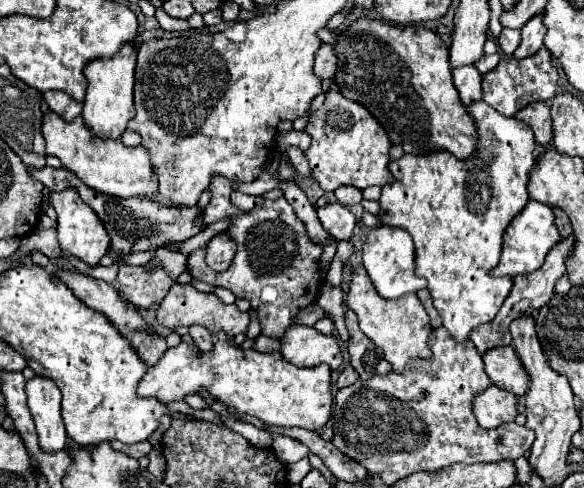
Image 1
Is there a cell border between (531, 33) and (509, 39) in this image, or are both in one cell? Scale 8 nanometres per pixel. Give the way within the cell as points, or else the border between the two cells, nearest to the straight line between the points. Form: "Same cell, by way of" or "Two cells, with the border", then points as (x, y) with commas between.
Two cells, with the border (512, 57), (512, 54), (514, 54), (516, 48), (518, 48), (521, 42), (520, 30)

